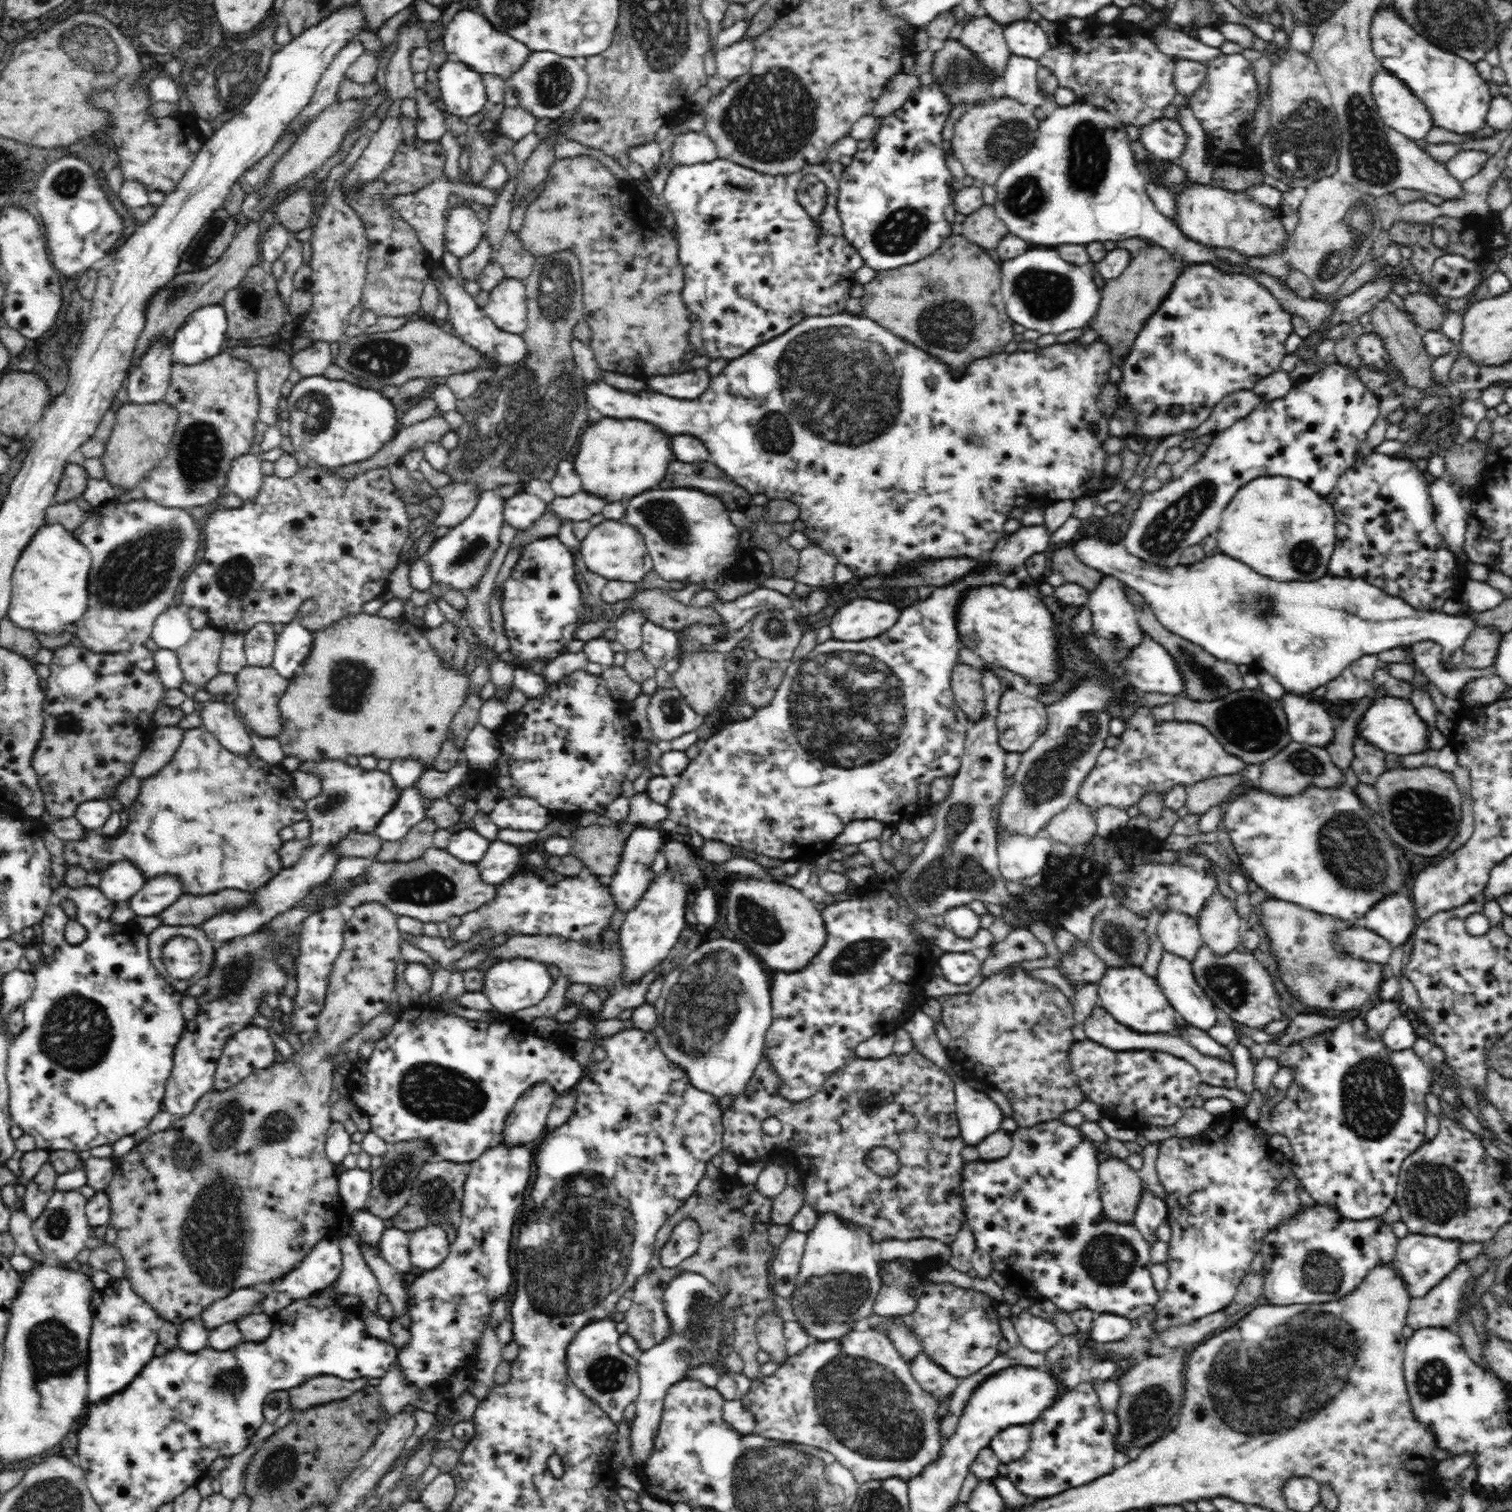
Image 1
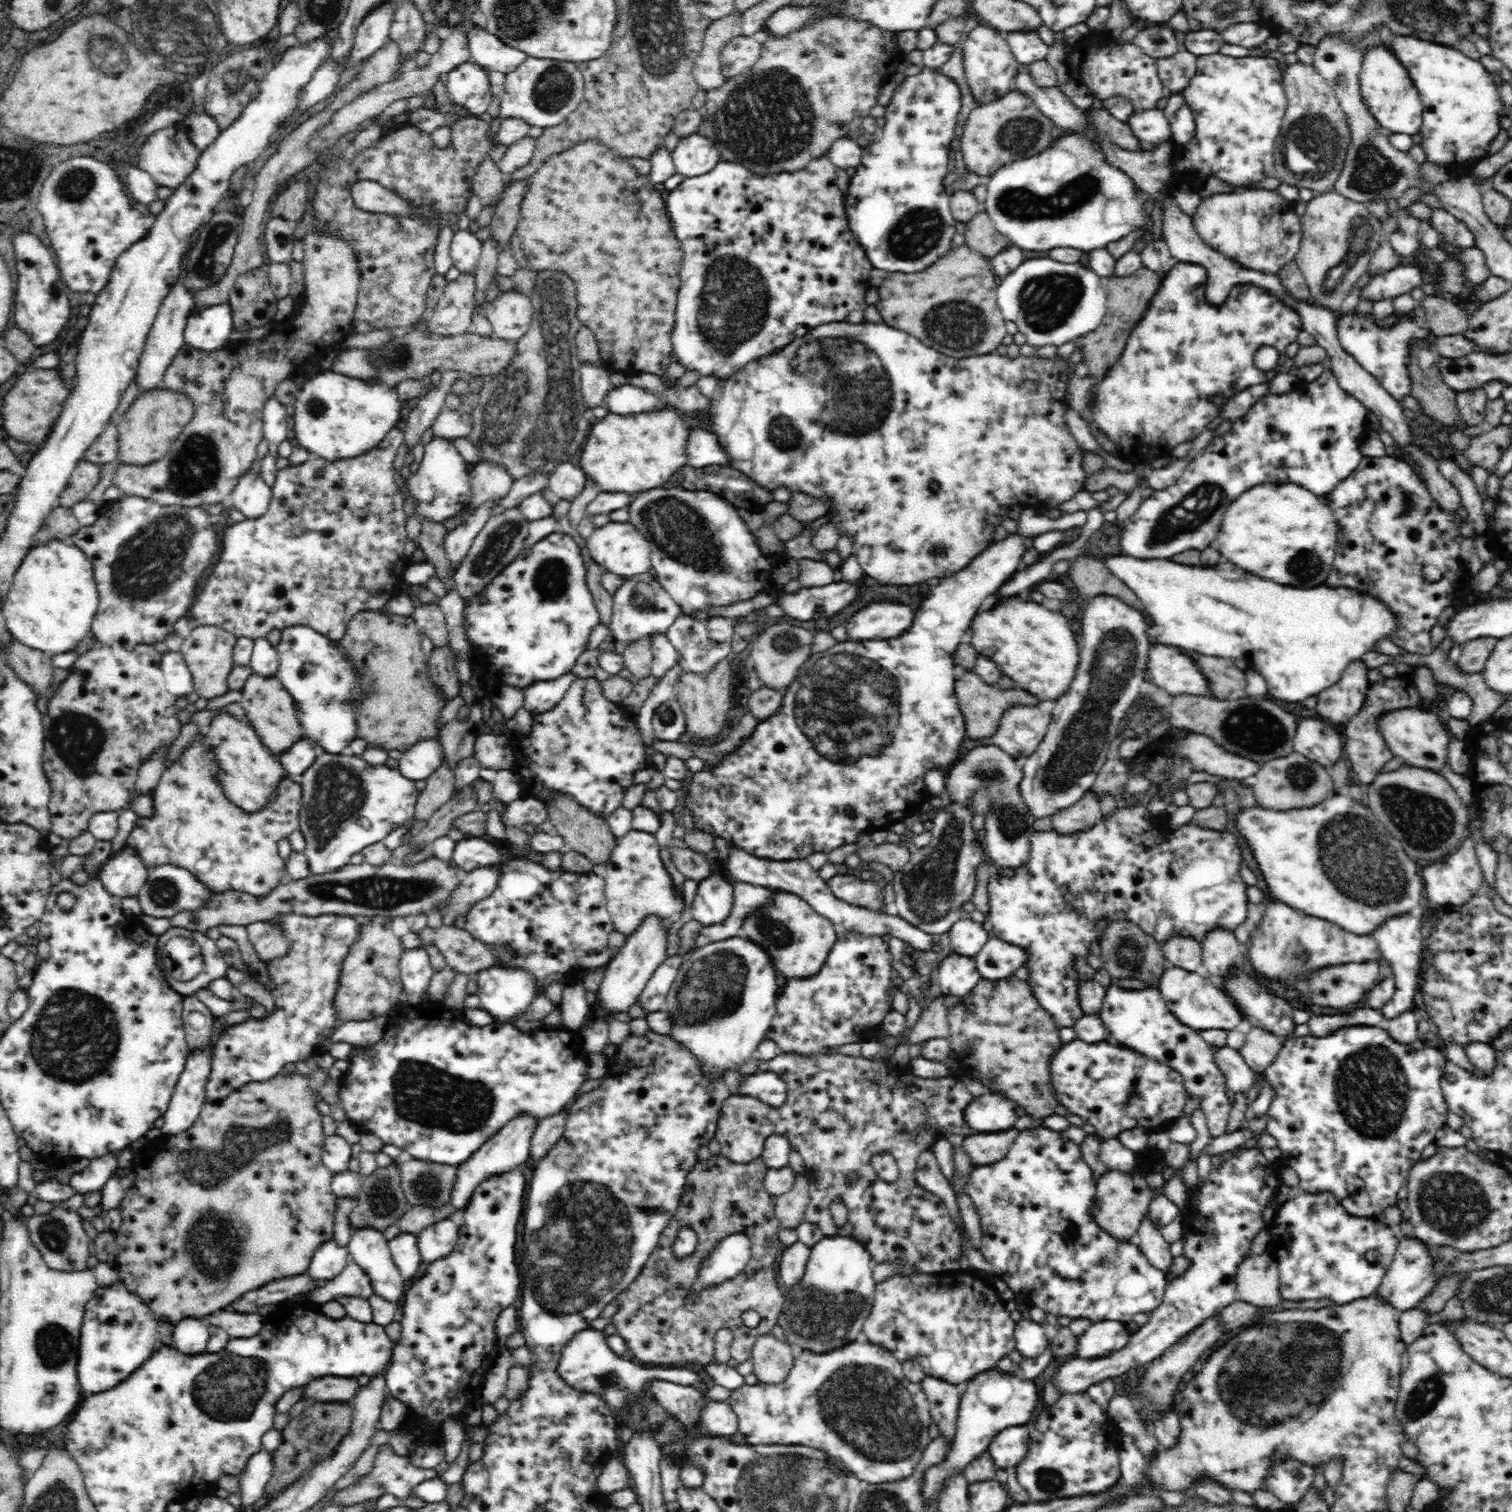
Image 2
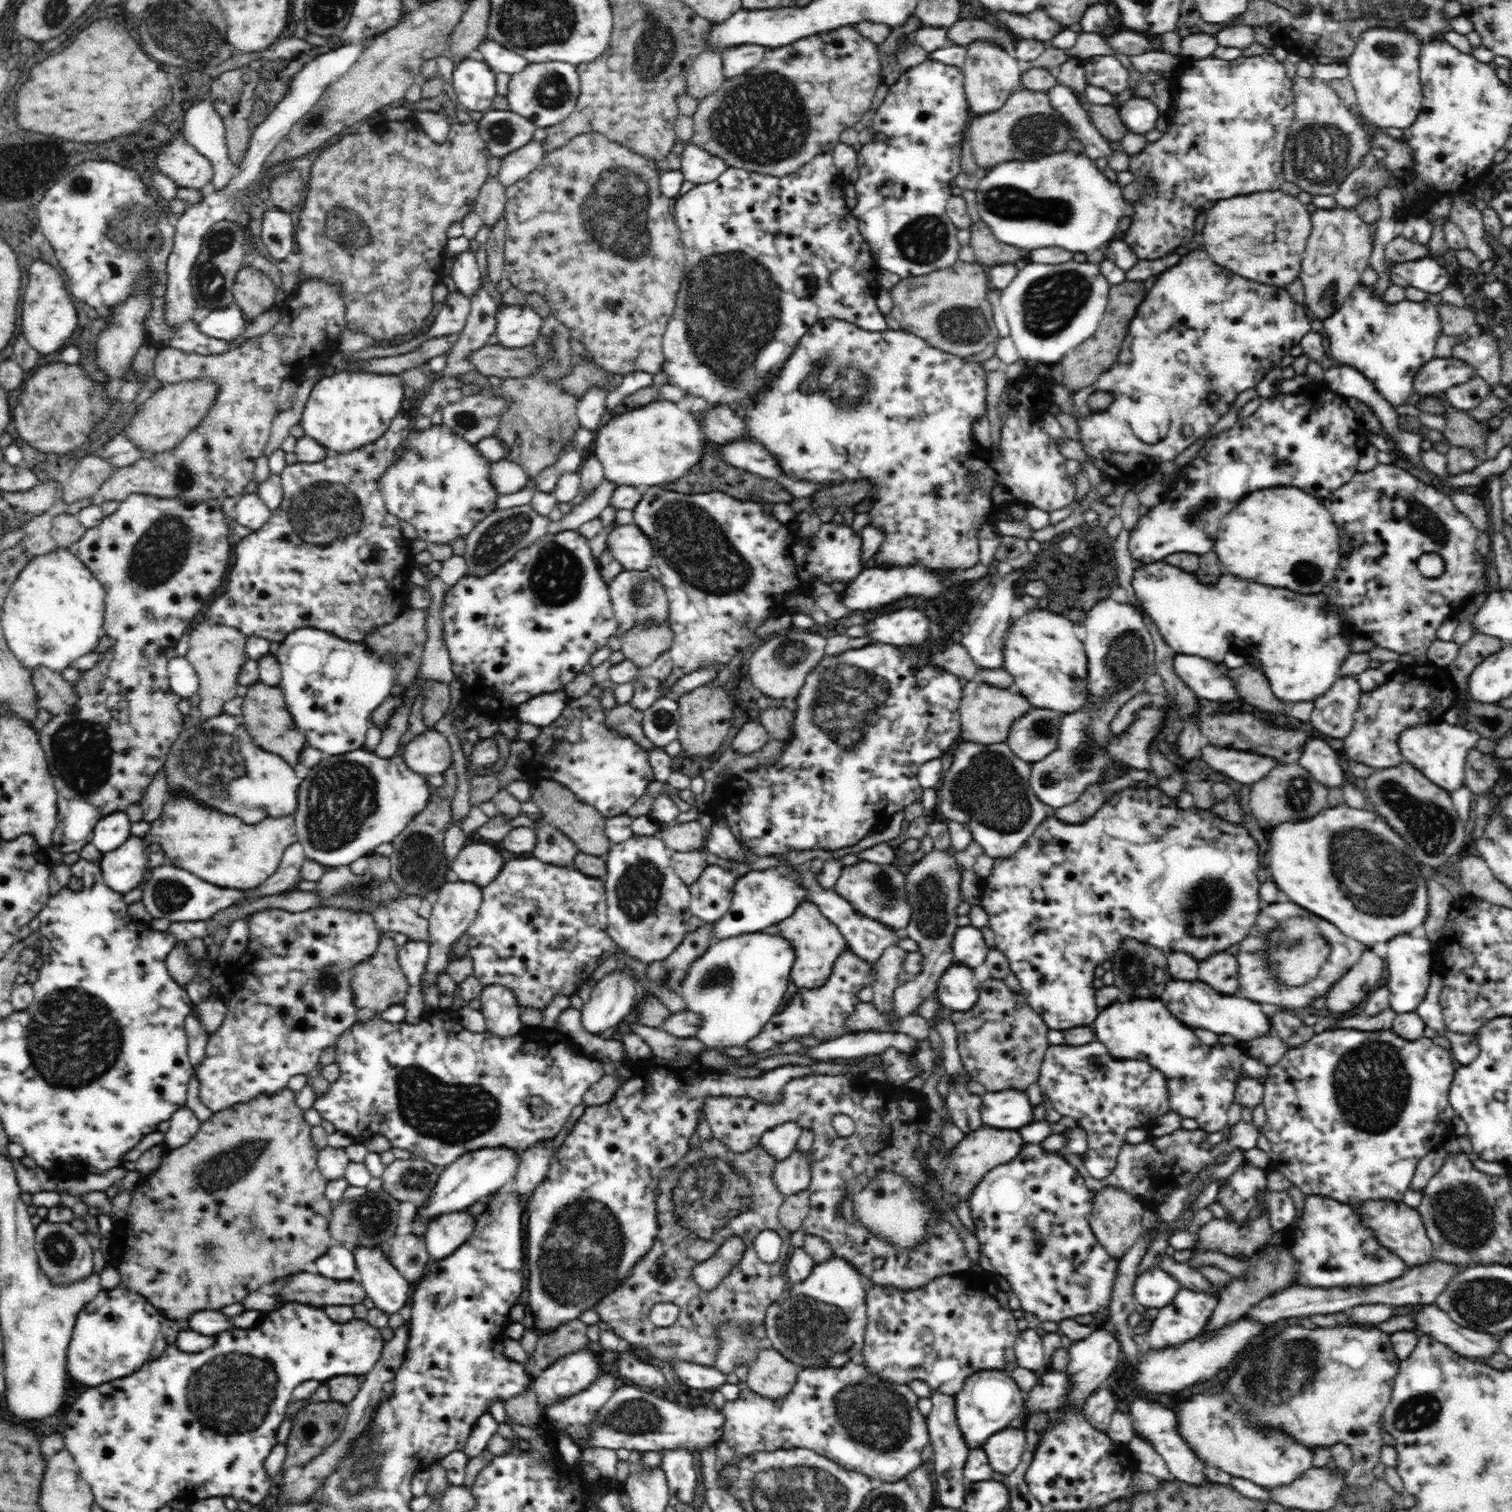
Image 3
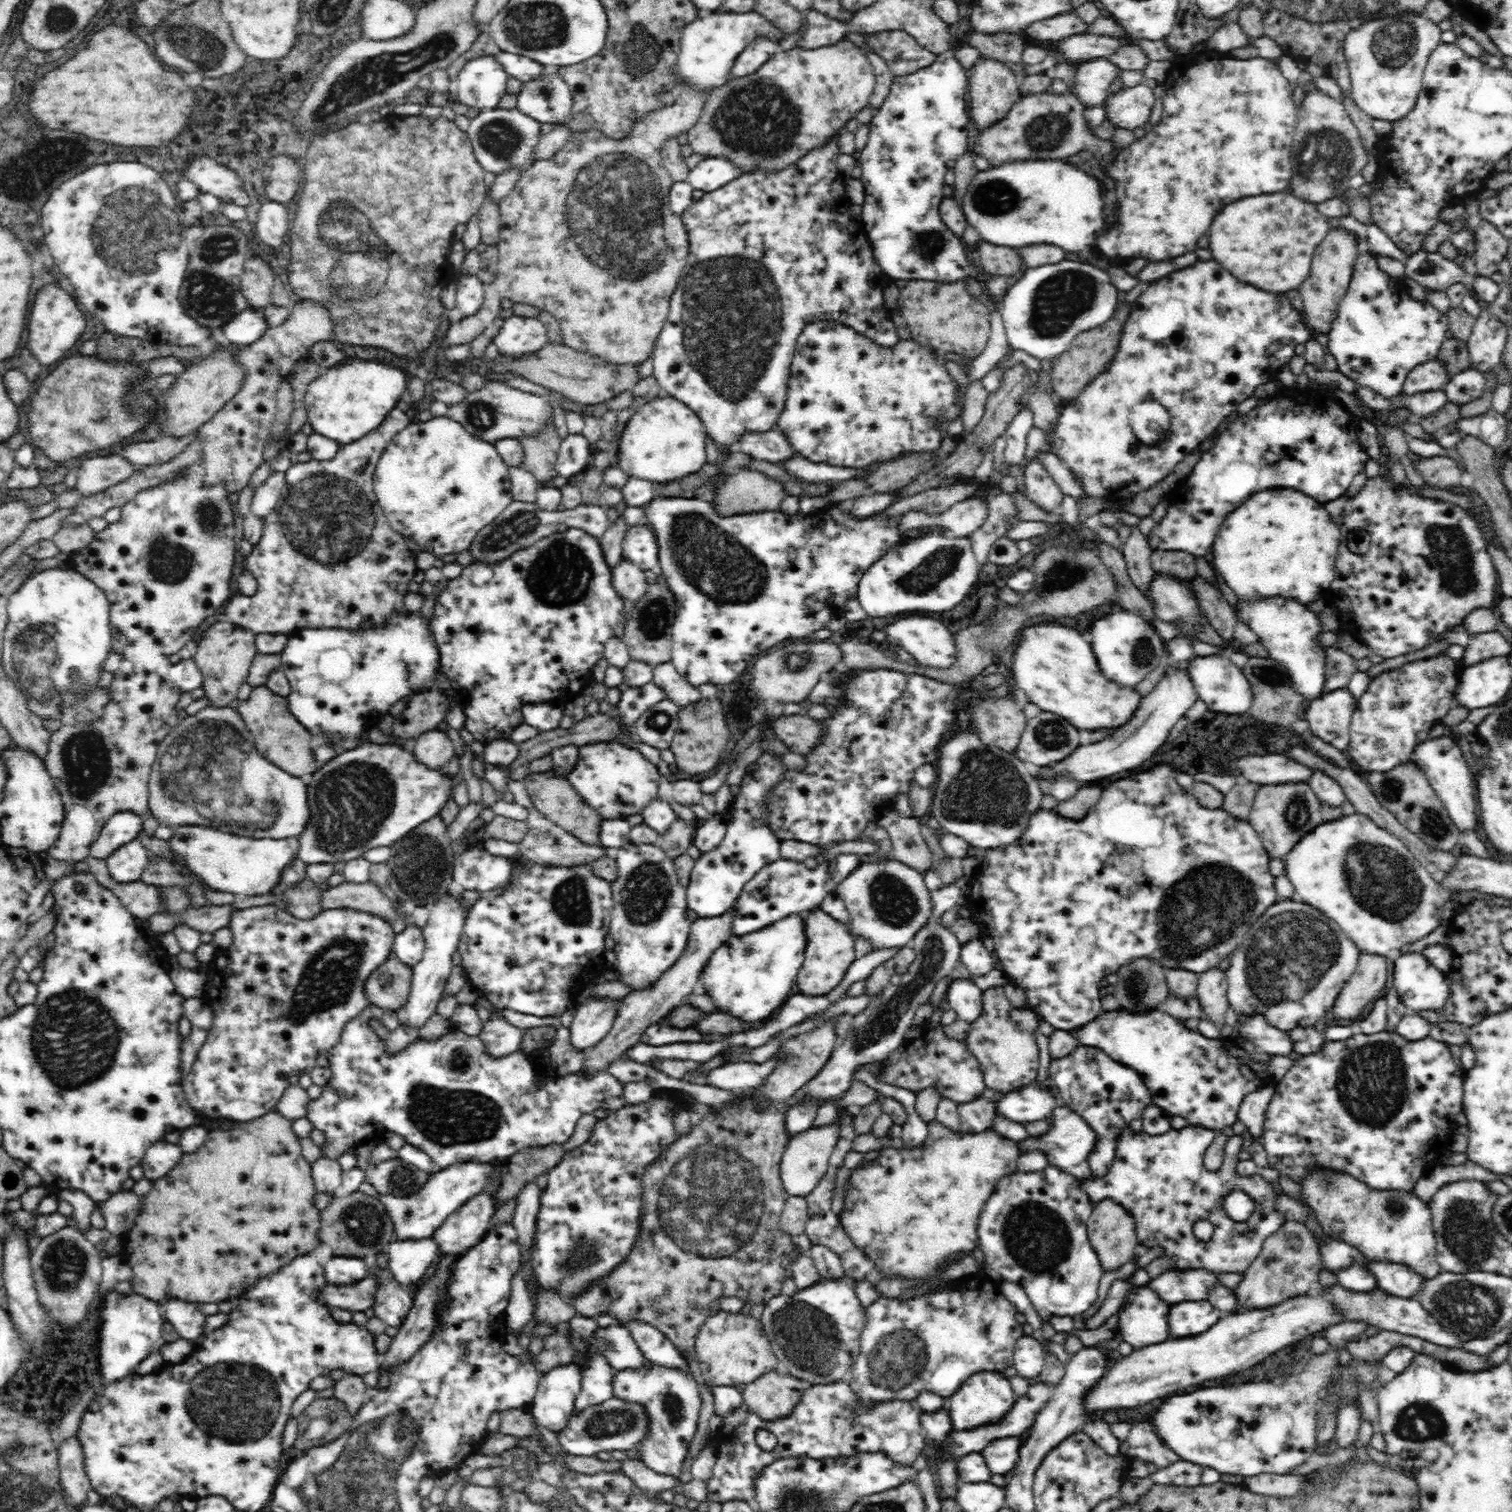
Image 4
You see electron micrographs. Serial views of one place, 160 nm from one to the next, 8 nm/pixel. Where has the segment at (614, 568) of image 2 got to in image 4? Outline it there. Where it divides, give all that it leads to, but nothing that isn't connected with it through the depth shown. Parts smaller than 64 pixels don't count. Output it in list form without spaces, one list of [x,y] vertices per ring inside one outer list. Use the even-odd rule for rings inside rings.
[[[649,525],[628,526],[621,542],[624,560],[635,564],[640,570],[658,570],[658,545]]]

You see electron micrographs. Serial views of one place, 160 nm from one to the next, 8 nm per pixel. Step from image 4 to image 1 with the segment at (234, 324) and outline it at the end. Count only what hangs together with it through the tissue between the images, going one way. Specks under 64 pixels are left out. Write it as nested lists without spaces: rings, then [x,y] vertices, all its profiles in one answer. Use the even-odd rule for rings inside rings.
[[[221,305],[204,306],[186,317],[171,342],[173,364],[202,364],[220,354],[226,339],[227,316]]]

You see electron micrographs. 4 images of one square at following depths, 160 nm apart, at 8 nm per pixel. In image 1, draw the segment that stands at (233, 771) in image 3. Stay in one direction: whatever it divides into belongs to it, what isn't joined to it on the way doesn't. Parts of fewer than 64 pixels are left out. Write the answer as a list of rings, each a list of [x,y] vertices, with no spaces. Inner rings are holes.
[[[214,699],[201,703],[199,717],[202,727],[210,732],[226,749],[236,754],[252,751],[248,728],[236,713],[233,705]]]

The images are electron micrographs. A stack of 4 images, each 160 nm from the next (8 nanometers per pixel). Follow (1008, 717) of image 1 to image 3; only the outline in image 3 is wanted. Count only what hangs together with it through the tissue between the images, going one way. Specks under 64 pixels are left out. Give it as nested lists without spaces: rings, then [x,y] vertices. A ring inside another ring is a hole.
[[[1033,706],[1010,724],[1005,743],[1024,762],[1036,762],[1054,750],[1062,715],[1055,710]]]

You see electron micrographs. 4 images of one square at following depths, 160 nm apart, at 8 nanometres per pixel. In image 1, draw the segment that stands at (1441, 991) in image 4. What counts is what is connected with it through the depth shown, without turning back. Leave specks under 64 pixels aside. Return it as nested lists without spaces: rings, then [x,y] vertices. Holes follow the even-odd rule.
[[[1400,891],[1388,893],[1377,900],[1361,923],[1388,939],[1392,946],[1405,944],[1417,926],[1413,902]],[[1399,998],[1382,1000],[1380,1004],[1364,1014],[1365,1038],[1367,1040],[1378,1040],[1378,1038],[1381,1038],[1384,1029],[1388,1028],[1390,1022],[1392,1022],[1392,1019],[1403,1015],[1403,1005]]]

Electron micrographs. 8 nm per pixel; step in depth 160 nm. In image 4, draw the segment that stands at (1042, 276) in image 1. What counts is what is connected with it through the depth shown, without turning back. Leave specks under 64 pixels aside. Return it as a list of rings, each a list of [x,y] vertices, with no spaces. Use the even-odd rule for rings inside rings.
[[[1066,259],[1058,264],[1046,263],[1044,266],[1028,268],[1002,296],[998,311],[1003,318],[1008,342],[1014,350],[1020,350],[1036,360],[1053,362],[1061,354],[1070,350],[1078,334],[1101,325],[1114,314],[1120,294],[1121,292],[1112,284],[1106,271],[1082,260]]]

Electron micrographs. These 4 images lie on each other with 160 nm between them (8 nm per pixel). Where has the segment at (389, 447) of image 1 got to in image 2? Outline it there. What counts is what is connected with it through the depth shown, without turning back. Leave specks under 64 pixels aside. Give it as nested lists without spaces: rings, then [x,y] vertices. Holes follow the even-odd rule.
[[[442,408],[436,420],[427,432],[427,438],[445,438],[450,440],[456,437],[466,437],[471,429],[470,412],[448,410]]]

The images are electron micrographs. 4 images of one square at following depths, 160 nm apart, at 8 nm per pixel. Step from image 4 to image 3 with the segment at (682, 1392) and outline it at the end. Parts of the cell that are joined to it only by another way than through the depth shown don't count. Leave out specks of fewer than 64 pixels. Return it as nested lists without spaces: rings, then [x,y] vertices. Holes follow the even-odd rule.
[[[660,1450],[660,1465],[665,1474],[669,1493],[684,1504],[696,1500],[698,1474],[694,1456],[685,1450]]]

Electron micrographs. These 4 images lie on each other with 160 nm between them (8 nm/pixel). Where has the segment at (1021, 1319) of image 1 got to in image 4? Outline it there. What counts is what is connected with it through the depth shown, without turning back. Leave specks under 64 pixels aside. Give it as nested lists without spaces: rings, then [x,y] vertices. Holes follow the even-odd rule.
[[[1025,1334],[1018,1338],[1013,1350],[1013,1366],[1018,1375],[1022,1375],[1031,1381],[1039,1376],[1045,1366],[1044,1348],[1042,1344]]]

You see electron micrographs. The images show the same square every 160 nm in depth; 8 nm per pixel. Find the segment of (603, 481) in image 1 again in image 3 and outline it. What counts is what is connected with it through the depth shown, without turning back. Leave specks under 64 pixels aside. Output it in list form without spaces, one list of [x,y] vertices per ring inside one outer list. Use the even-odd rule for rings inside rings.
[[[655,400],[626,411],[620,415],[606,417],[594,432],[590,454],[602,465],[604,478],[612,485],[634,486],[636,489],[661,485],[678,480],[702,459],[702,441],[706,438],[692,413],[668,400]]]

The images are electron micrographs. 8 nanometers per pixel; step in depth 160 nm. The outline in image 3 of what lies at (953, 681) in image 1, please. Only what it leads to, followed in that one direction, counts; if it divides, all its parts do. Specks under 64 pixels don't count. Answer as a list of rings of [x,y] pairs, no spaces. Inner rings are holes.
[[[972,679],[963,681],[962,685],[962,696],[958,707],[961,719],[961,742],[980,744],[1005,742],[1010,731],[1010,724],[1033,707],[1030,701],[1020,693],[1012,694],[1008,689],[990,686],[984,681]]]

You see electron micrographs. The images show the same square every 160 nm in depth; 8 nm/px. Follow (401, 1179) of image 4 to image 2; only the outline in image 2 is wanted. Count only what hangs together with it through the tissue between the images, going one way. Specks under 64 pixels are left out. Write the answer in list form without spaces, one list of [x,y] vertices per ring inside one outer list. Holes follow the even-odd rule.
[[[412,1158],[400,1163],[398,1167],[402,1169],[402,1189],[412,1207],[441,1210],[451,1205],[452,1188],[458,1180],[458,1165]]]

